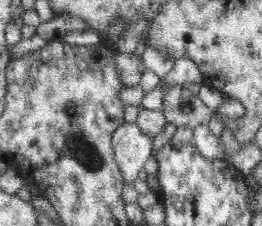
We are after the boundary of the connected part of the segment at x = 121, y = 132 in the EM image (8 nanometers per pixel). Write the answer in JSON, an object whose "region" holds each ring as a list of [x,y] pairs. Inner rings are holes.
{"region":[[[124,123],[113,132],[111,145],[124,183],[132,184],[138,179],[145,162],[151,158],[153,137],[145,134],[136,124]]]}

